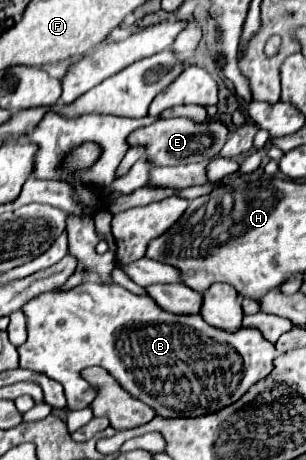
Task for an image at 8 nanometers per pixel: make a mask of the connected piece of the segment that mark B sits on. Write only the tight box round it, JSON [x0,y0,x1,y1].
[17,280,275,418]

